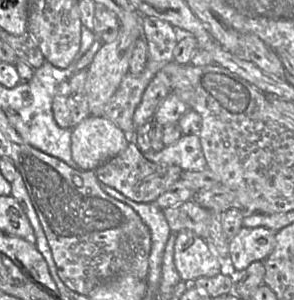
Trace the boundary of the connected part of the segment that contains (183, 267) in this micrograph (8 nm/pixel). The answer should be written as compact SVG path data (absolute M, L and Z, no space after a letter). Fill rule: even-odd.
M190 230L177 233L174 264L182 281L191 283L198 277L215 276L220 273L222 263L202 237Z

